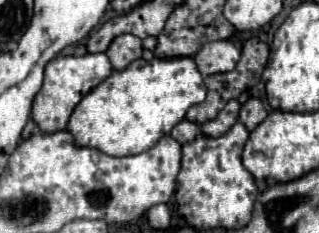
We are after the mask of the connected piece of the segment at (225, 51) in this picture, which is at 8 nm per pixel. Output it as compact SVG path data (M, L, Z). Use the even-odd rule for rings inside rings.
M212 41L212 43L206 43L194 55L194 63L196 63L198 71L204 77L234 69L238 59L240 59L240 51L230 41Z

